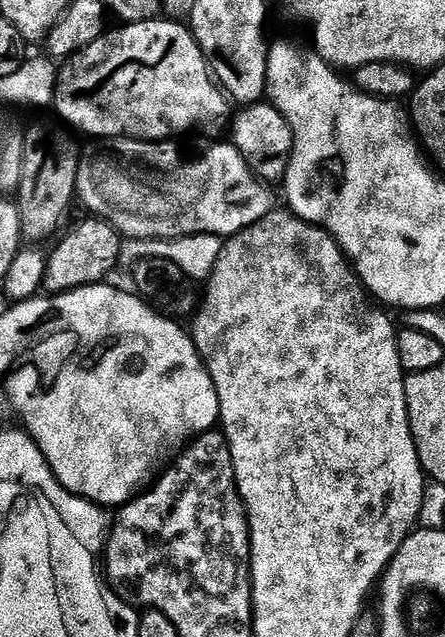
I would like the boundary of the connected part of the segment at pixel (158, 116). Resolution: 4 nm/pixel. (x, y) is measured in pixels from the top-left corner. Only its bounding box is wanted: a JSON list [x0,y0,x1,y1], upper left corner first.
[53,17,229,141]

